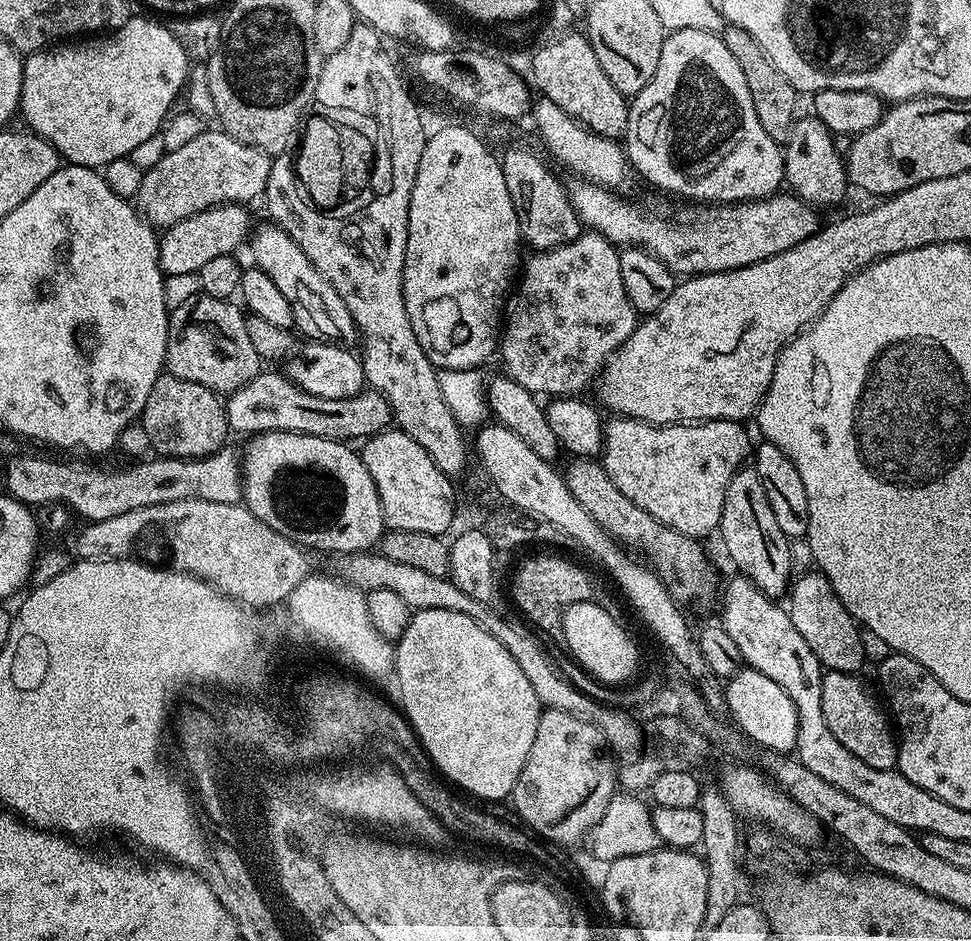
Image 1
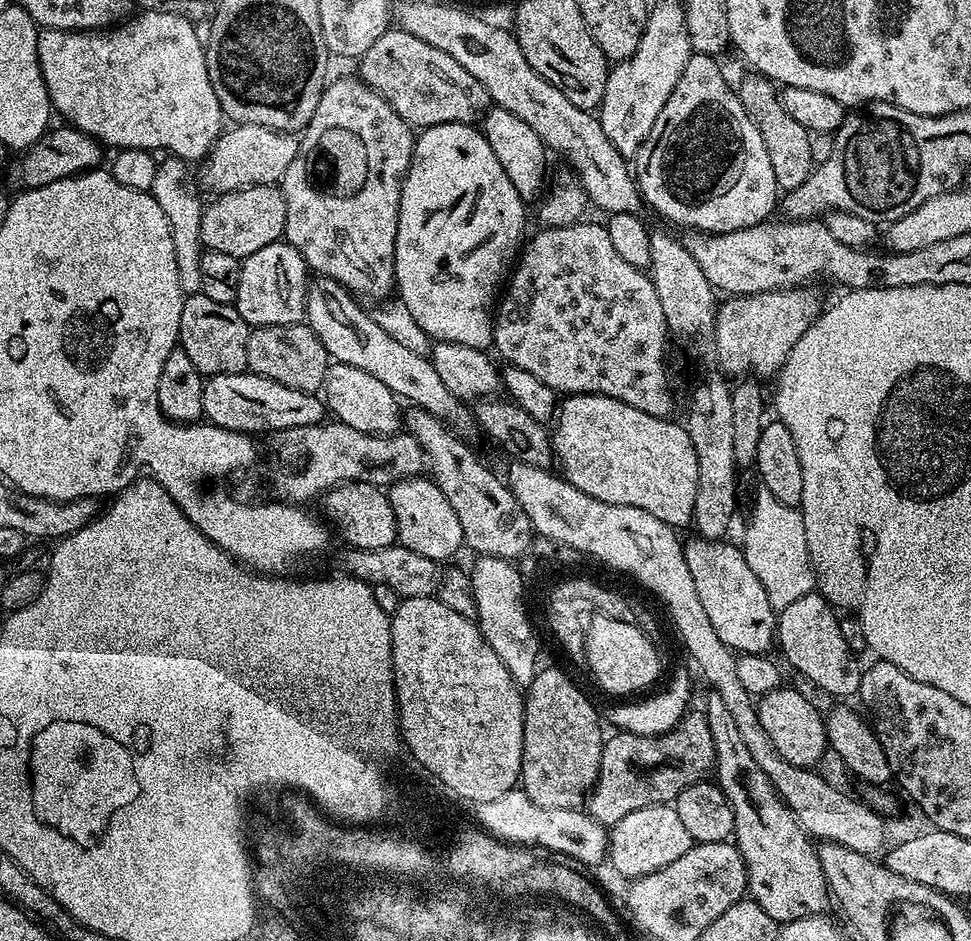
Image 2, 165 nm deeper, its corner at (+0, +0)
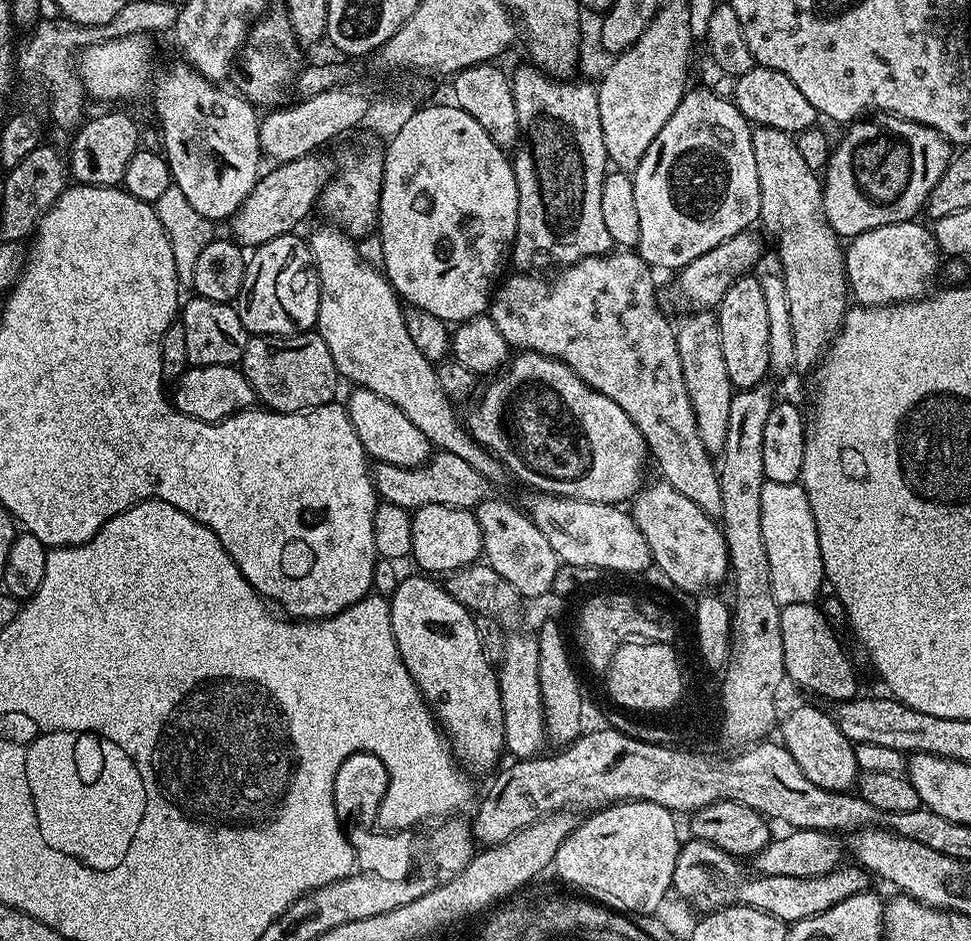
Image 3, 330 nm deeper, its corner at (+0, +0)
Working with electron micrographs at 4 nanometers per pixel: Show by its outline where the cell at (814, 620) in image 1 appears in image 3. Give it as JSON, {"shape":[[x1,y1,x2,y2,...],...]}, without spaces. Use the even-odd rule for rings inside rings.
{"shape":[[815,603,786,605,781,607,780,621,787,679,816,696,825,696,828,702,857,699,856,672,852,669,852,660,844,653,838,632,827,624,819,607]]}

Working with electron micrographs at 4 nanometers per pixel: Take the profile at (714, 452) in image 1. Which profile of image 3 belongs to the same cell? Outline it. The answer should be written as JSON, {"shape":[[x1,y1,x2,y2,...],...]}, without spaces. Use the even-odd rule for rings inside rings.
{"shape":[[520,350,492,382,484,397,469,410,466,427,472,439,488,449,511,475,513,472,536,492,617,506,631,501,641,491,644,459,647,461,650,456,642,434,634,422,626,418,626,410,622,410,618,402,610,402,606,394,582,382,570,366,537,352]]}

